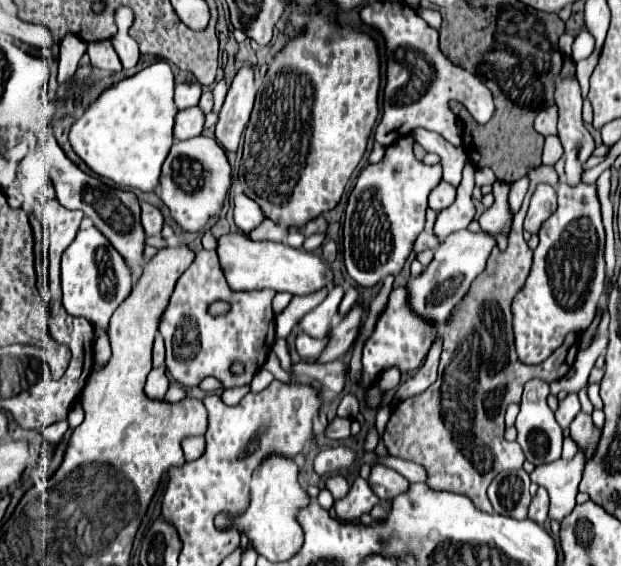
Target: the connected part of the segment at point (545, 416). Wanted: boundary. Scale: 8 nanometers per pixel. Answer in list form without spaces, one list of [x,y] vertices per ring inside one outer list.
[[[538,379],[528,381],[528,385],[524,387],[520,413],[518,413],[518,419],[516,419],[516,431],[518,431],[516,441],[520,443],[520,447],[522,447],[524,455],[526,455],[526,461],[530,461],[534,465],[552,463],[552,461],[560,459],[560,453],[562,453],[562,429],[556,423],[554,413],[546,405],[548,393],[550,393],[548,383],[538,381]]]

